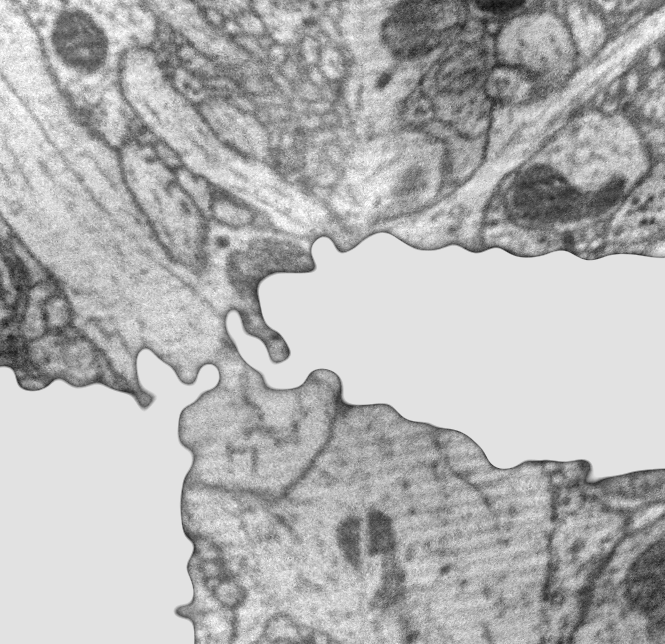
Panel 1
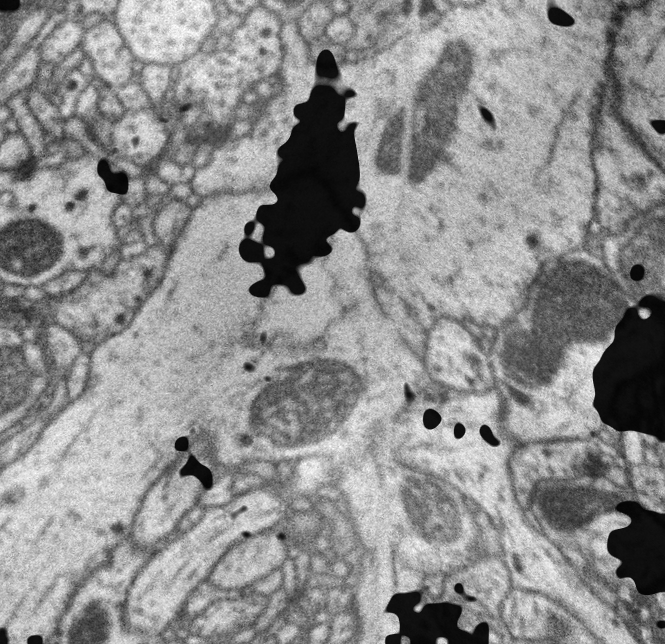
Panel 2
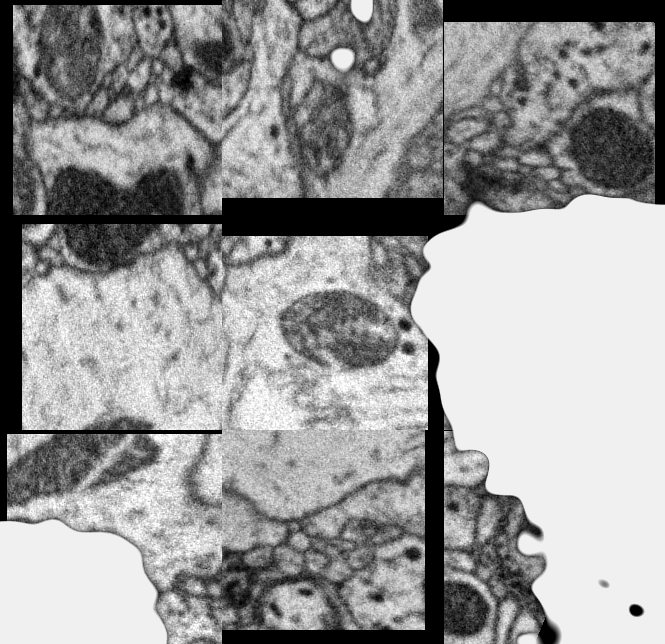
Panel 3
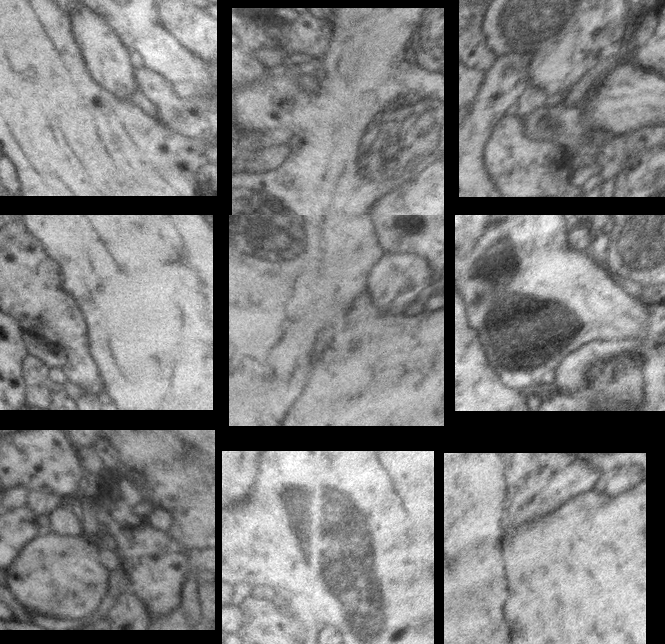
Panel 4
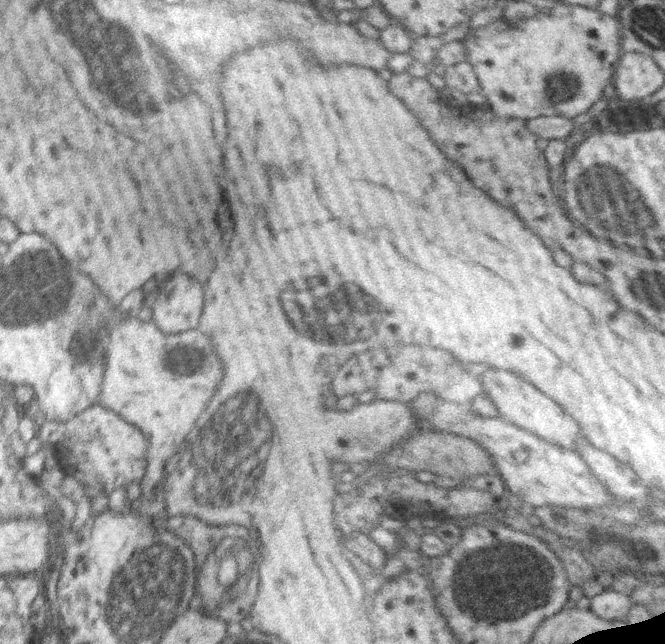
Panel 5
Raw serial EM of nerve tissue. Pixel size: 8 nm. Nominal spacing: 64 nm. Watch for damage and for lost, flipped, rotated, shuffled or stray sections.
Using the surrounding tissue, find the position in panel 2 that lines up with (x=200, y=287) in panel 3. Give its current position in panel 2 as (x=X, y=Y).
(x=460, y=314)

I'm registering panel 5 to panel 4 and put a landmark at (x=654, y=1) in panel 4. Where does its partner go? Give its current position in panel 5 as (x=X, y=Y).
(x=42, y=642)

